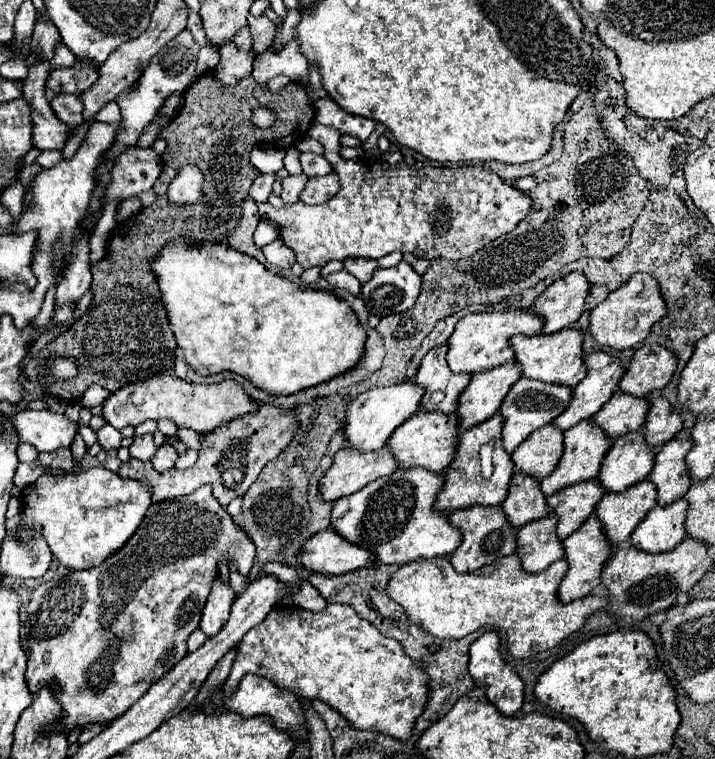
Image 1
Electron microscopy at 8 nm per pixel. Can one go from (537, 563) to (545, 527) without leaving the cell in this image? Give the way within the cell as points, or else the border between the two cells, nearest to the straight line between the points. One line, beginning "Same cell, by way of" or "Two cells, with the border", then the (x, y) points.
Same cell, by way of (537, 548), (534, 532)

